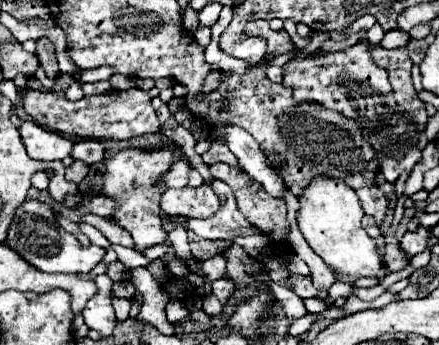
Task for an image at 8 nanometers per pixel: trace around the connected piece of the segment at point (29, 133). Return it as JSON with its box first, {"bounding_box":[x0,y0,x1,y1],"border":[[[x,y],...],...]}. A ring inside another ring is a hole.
{"bounding_box":[20,120,74,160],"border":[[[32,120],[22,122],[20,136],[28,156],[34,160],[64,160],[66,156],[70,156],[74,146],[74,142],[64,134],[44,130]]]}

